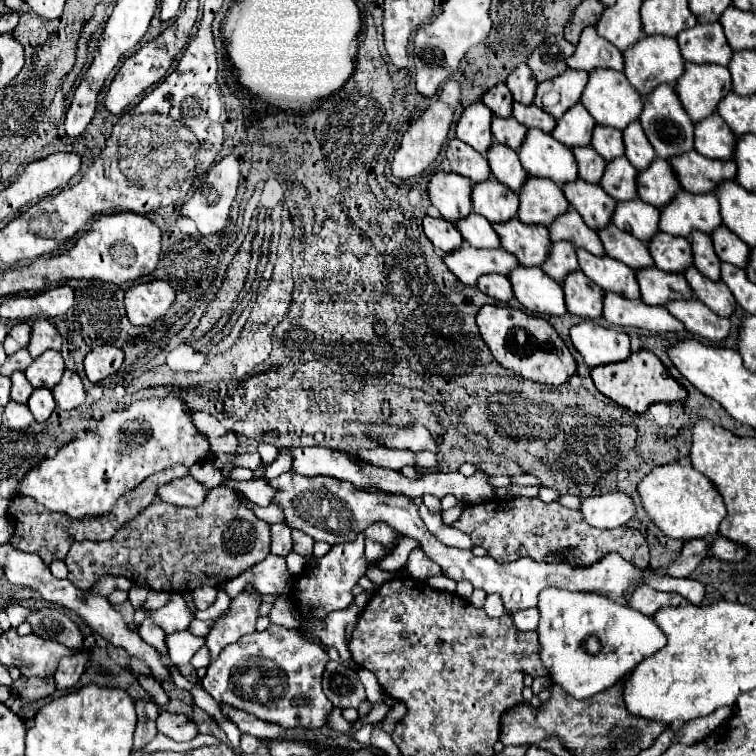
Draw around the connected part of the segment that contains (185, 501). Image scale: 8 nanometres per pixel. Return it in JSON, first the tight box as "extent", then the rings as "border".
{"extent":[158,476,208,506],"border":[[[192,476],[176,478],[174,482],[168,482],[166,486],[158,488],[158,498],[174,506],[198,506],[204,502],[206,494],[208,488],[204,488]]]}

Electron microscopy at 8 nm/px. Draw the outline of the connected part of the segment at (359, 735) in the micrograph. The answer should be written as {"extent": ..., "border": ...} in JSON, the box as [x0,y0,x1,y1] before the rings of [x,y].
{"extent":[354,724,375,748],"border":[[[369,724],[368,726],[362,727],[354,734],[354,739],[360,745],[361,748],[369,746],[371,744],[370,738],[371,738],[371,734],[372,734],[372,730],[374,729],[374,726],[375,725],[373,724]]]}

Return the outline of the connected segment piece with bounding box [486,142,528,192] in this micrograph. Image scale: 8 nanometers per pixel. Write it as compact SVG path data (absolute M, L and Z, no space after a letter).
M498 142L492 144L492 148L486 154L492 176L502 182L504 186L508 186L510 190L518 192L522 188L522 184L526 182L528 174L526 170L520 166L518 154L514 150L510 150L508 146L502 146Z

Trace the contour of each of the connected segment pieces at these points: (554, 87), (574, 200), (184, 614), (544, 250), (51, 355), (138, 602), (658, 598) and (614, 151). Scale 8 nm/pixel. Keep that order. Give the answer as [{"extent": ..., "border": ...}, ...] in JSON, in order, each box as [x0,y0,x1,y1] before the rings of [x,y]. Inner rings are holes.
[{"extent":[534,68,588,118],"border":[[[568,68],[566,74],[560,74],[558,78],[550,78],[546,82],[538,84],[534,104],[538,108],[546,110],[548,114],[552,114],[554,118],[560,118],[570,106],[574,106],[580,100],[586,82],[588,82],[588,74],[586,72],[582,72],[582,70],[570,70]],[[548,92],[556,92],[558,94],[558,102],[552,104],[552,106],[544,106],[544,102],[542,102],[542,98]]]},{"extent":[562,180,616,230],"border":[[[574,180],[570,184],[564,184],[562,192],[564,192],[566,200],[570,202],[570,206],[578,210],[578,214],[582,216],[582,220],[586,222],[588,228],[600,230],[606,224],[610,224],[616,200],[610,198],[602,190],[602,186]]]},{"extent":[152,594,194,634],"border":[[[170,594],[170,600],[166,606],[152,610],[154,622],[166,630],[166,634],[188,630],[190,622],[194,620],[194,612],[186,606],[184,594]]]},{"extent":[492,218,550,266],"border":[[[512,218],[502,224],[492,224],[500,238],[500,246],[510,254],[516,254],[522,266],[542,266],[550,250],[548,228],[542,224],[522,224]]]},{"extent":[26,350,64,388],"border":[[[46,350],[26,368],[26,378],[34,388],[54,388],[64,372],[64,360],[58,350]]]},{"extent":[128,586,146,608],"border":[[[132,586],[130,588],[130,592],[128,592],[128,598],[130,598],[130,602],[132,602],[132,606],[134,608],[142,608],[142,604],[144,604],[144,600],[146,600],[146,588],[140,588],[140,586]]]},{"extent":[626,586,682,616],"border":[[[638,586],[626,604],[630,604],[634,610],[642,612],[644,616],[654,616],[660,608],[666,606],[680,606],[682,596],[678,596],[676,592],[660,592],[654,590],[650,586]]]},{"extent":[592,126,624,160],"border":[[[594,126],[592,132],[592,148],[606,160],[614,160],[624,154],[624,142],[622,142],[622,132],[608,128],[608,126]]]}]

